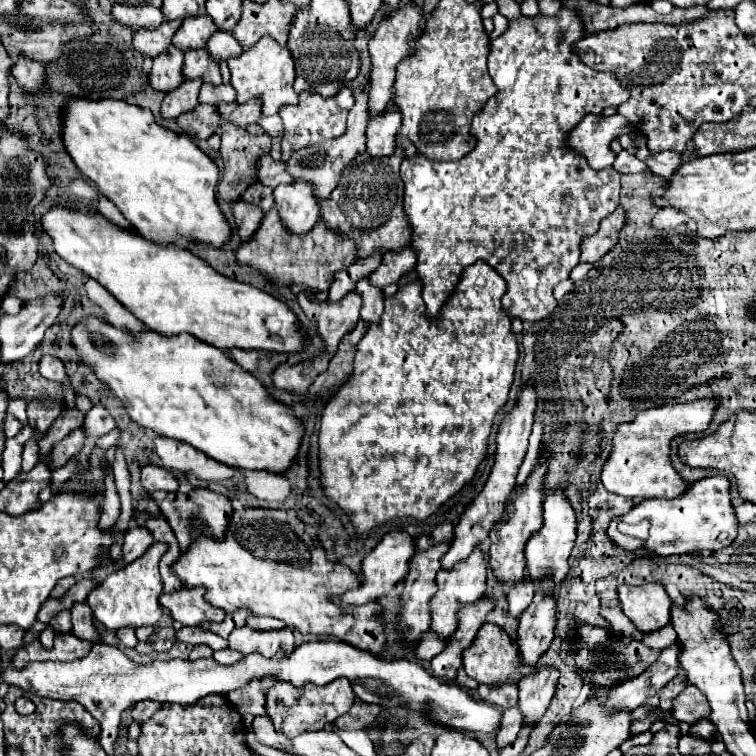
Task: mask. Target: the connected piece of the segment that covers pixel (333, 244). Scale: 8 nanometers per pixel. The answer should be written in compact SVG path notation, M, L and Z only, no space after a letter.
M272 206L272 210L264 214L256 234L240 244L236 256L240 264L248 264L260 270L274 284L306 284L322 292L328 290L338 270L354 264L356 244L352 244L352 240L344 236L336 236L336 232L328 232L322 220L314 224L312 232L304 236L292 236L290 232L284 232L284 224L280 224L280 214L276 214L276 206Z

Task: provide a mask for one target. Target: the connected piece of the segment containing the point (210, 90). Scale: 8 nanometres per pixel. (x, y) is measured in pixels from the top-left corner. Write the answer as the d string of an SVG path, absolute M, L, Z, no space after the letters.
M202 84L200 90L200 102L202 104L222 104L222 102L234 102L236 100L236 90L230 84L220 84L220 86L212 86L212 84Z

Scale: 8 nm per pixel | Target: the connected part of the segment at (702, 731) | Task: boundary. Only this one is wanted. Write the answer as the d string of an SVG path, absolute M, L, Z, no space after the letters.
M702 720L702 722L698 722L698 724L694 724L690 728L690 734L694 738L700 738L700 740L712 740L714 732L716 732L716 726L712 722L708 722L708 720Z

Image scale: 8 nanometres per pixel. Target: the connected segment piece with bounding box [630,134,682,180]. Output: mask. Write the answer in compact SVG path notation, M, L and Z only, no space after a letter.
M630 134L636 144L638 144L638 152L636 152L636 158L646 162L648 170L670 180L672 174L680 168L682 164L682 154L678 152L658 152L658 154L652 154L648 148L646 148L646 138L642 134Z

